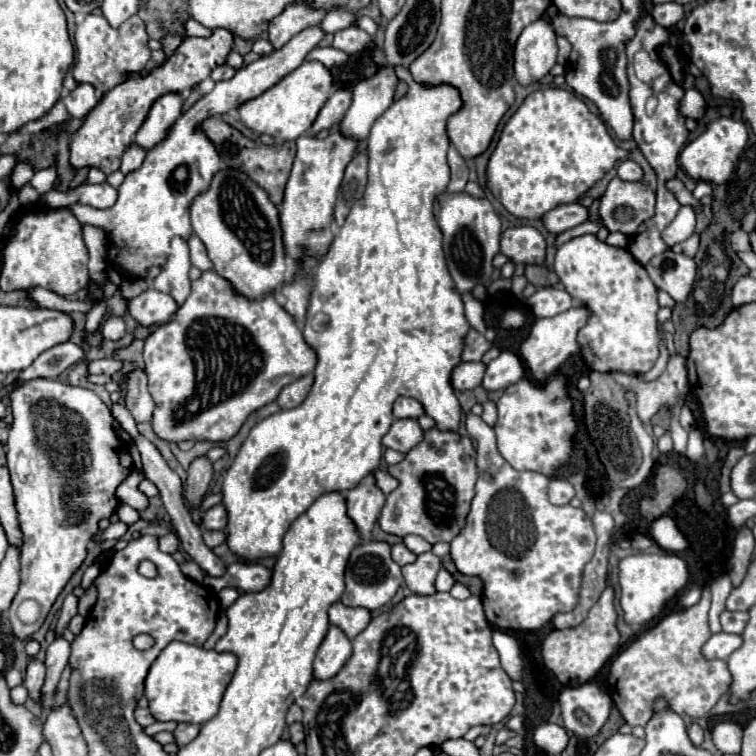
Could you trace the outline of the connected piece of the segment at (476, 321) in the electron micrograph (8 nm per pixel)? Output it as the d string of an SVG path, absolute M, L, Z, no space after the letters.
M462 293L462 301L464 301L464 307L466 307L466 319L468 319L468 323L470 323L478 333L484 333L484 331L486 331L484 317L482 317L484 303L482 303L480 299L476 299L472 293Z

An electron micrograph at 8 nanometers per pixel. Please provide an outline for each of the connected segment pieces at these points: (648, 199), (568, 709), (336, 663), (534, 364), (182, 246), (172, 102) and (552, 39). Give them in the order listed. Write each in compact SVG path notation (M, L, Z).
M614 177L600 197L602 225L614 233L634 235L634 231L654 215L654 191L642 183L628 183Z
M596 683L568 687L558 695L562 721L568 731L580 737L594 737L606 723L612 699Z
M330 627L318 653L314 659L314 679L330 679L334 677L350 659L352 643L338 631L338 627Z
M576 303L574 307L570 307L568 311L564 311L560 315L536 319L528 337L520 343L520 357L536 383L548 381L548 377L552 377L572 353L580 351L580 347L576 343L576 335L580 331L580 327L584 327L586 321L588 321L588 311L580 303Z
M174 237L172 253L162 273L152 281L152 287L162 293L172 295L180 307L186 301L186 297L190 295L190 279L188 279L190 267L192 265L190 265L190 255L188 255L188 245L180 237Z
M166 93L158 97L146 115L146 121L136 133L136 143L144 149L160 143L166 137L166 131L172 127L174 119L182 115L182 103L184 99L180 93Z
M546 19L526 25L516 41L514 77L522 85L540 81L556 63L556 33Z

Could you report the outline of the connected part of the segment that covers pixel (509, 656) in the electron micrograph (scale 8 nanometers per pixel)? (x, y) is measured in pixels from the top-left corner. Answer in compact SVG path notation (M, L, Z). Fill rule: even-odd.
M494 631L494 647L500 653L502 669L506 671L506 675L512 681L520 681L522 679L520 677L520 673L522 673L522 653L520 653L516 639L502 633L502 631Z

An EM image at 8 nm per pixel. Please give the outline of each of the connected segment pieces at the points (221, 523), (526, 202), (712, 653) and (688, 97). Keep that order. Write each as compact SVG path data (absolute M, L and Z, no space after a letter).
M214 505L212 509L208 509L204 515L202 515L202 527L204 529L224 529L226 527L226 521L228 521L228 515L226 515L226 509L222 505Z
M548 87L530 93L504 125L498 145L486 165L486 187L512 215L540 219L556 205L578 201L596 181L600 181L614 167L616 161L624 157L626 151L614 143L600 115L592 113L572 91Z
M716 633L712 635L704 647L702 647L702 655L706 659L728 659L732 651L736 651L742 645L742 637L740 635L730 635L730 633Z
M688 89L680 101L680 107L678 107L682 117L692 117L696 121L704 115L704 109L706 109L706 103L696 89Z

